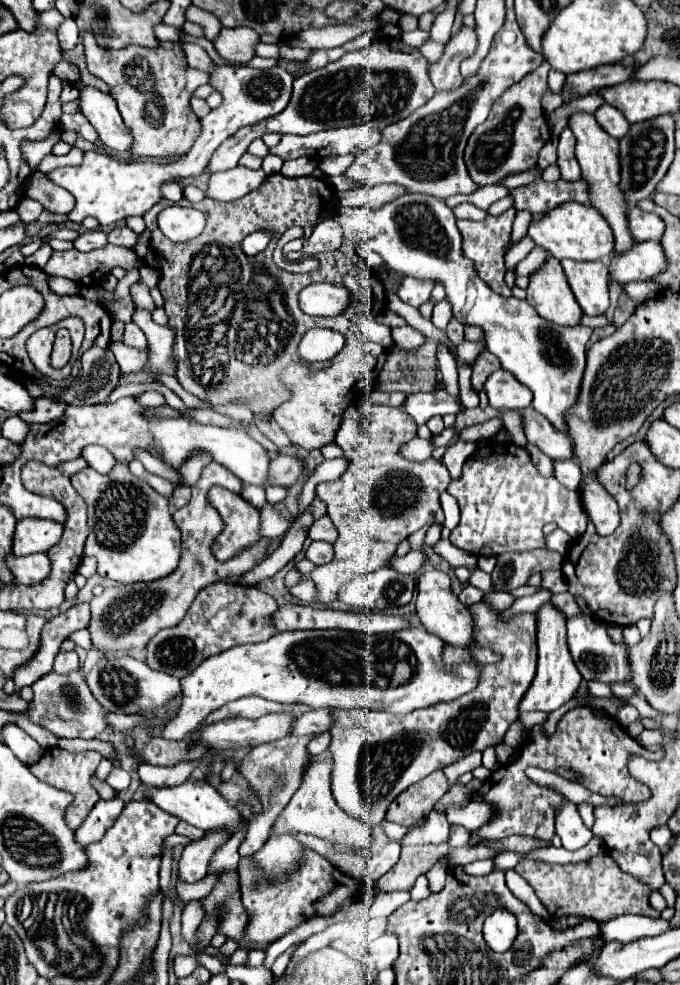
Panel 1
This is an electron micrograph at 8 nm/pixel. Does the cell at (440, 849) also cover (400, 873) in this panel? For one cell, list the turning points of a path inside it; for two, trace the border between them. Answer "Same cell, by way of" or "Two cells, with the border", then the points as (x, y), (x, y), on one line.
Same cell, by way of (403, 873)

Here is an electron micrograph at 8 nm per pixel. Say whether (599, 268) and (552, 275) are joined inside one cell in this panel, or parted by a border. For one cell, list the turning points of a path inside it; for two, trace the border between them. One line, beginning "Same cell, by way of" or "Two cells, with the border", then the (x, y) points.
Two cells, with the border (561, 260), (568, 285), (583, 314)

